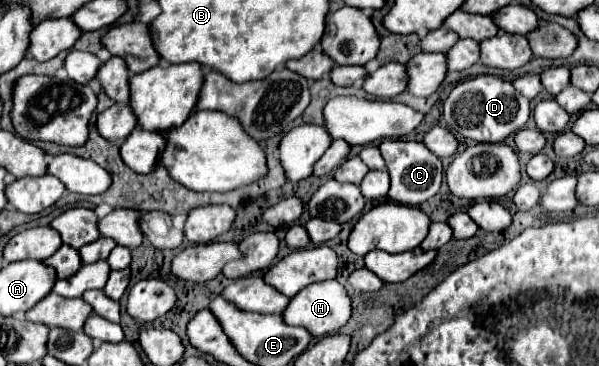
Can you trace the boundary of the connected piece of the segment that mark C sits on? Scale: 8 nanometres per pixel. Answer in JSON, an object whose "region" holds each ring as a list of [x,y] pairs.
{"region":[[[384,139],[380,143],[380,151],[386,159],[386,167],[392,179],[388,197],[396,203],[402,205],[412,205],[418,207],[420,203],[424,203],[426,199],[434,197],[440,191],[442,185],[442,159],[436,157],[434,153],[430,153],[428,147],[424,147],[424,143],[418,141],[404,141],[404,139]]]}

